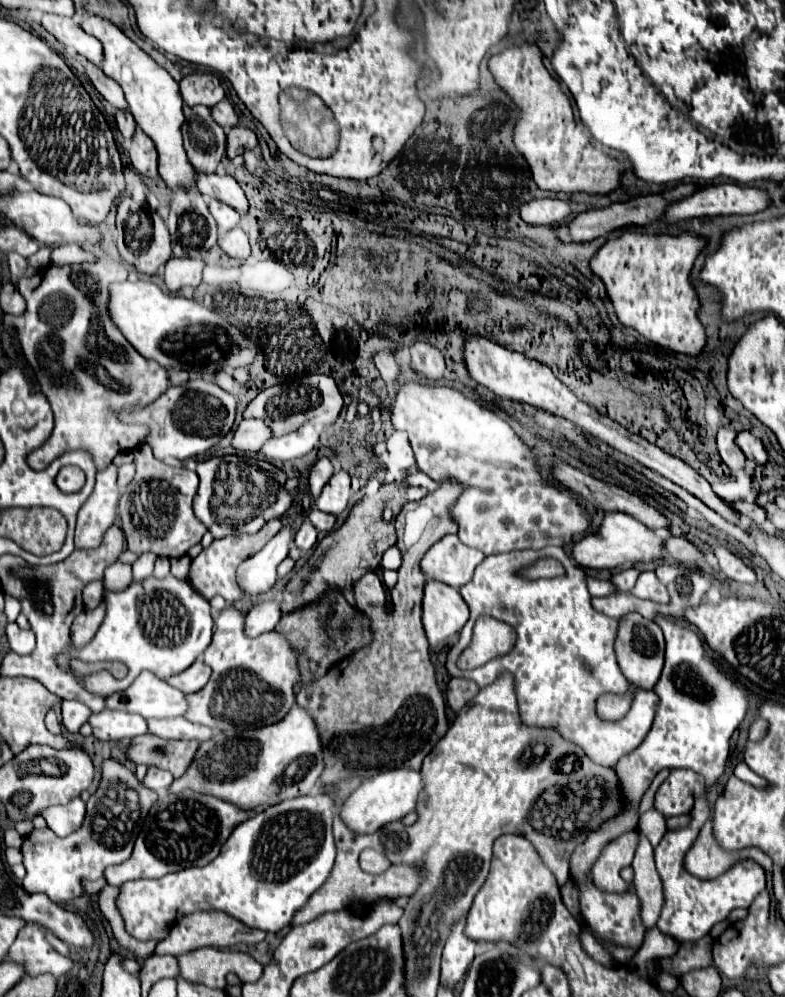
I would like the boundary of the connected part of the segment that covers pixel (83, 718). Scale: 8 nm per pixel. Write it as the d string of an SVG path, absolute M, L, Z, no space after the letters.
M63 700L61 712L63 712L63 724L71 732L77 732L77 728L81 724L85 724L89 720L89 716L93 714L91 708L87 708L87 704L83 704L79 700Z

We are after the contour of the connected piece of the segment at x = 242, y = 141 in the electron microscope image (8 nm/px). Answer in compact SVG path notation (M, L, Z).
M237 126L233 130L229 130L227 134L227 154L233 160L235 156L243 156L247 150L253 150L257 146L257 136L253 134L253 130Z

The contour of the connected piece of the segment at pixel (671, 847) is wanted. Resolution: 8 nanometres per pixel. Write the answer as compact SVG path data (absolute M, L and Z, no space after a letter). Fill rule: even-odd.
M707 794L695 800L695 806L689 816L691 816L691 822L685 828L669 830L659 842L659 846L655 848L655 866L659 876L663 878L663 896L665 896L663 910L657 920L657 928L663 934L675 938L679 944L701 940L703 936L709 934L713 924L725 920L735 908L749 908L755 896L759 896L759 892L763 892L766 888L765 870L753 860L741 860L739 864L733 864L725 874L721 874L715 880L701 880L689 874L683 866L685 854L693 846L703 824L711 818Z

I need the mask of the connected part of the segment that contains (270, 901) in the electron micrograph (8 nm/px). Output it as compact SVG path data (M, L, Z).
M307 794L285 800L257 812L235 828L229 840L223 844L221 854L203 868L187 868L183 872L165 874L157 880L131 880L121 886L119 910L125 918L125 928L139 940L163 940L169 934L173 922L187 912L201 908L223 910L235 914L237 920L251 928L265 932L279 932L289 926L295 914L309 902L309 898L327 882L335 864L335 840L333 840L333 798L329 794Z

